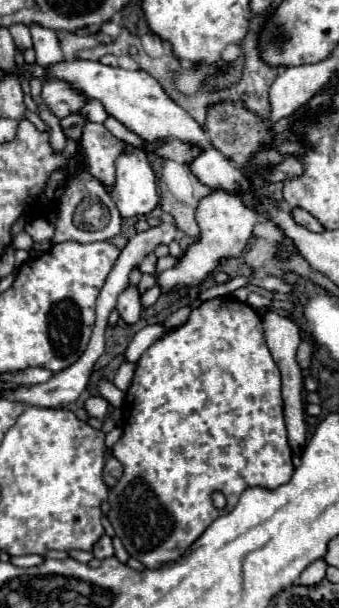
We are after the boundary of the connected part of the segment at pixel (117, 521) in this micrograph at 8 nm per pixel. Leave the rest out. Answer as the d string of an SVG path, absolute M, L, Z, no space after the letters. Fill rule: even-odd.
M231 296L213 298L203 302L203 306L195 308L191 312L187 324L181 328L171 330L167 336L157 340L153 346L147 348L147 352L139 358L135 378L131 388L127 390L125 404L123 404L123 436L113 446L113 456L123 464L123 476L117 480L117 484L109 492L109 520L115 528L115 534L121 538L125 550L139 558L147 568L157 568L163 562L177 560L203 532L205 528L219 516L231 512L241 496L243 490L251 486L265 486L265 488L277 488L279 484L285 484L291 478L293 462L291 462L291 446L287 442L287 428L283 418L283 396L281 396L281 374L277 364L271 360L271 354L267 350L263 328L261 328L261 316L247 306L245 302L239 302ZM221 490L227 496L227 506L223 510L217 510L211 502L211 492Z

